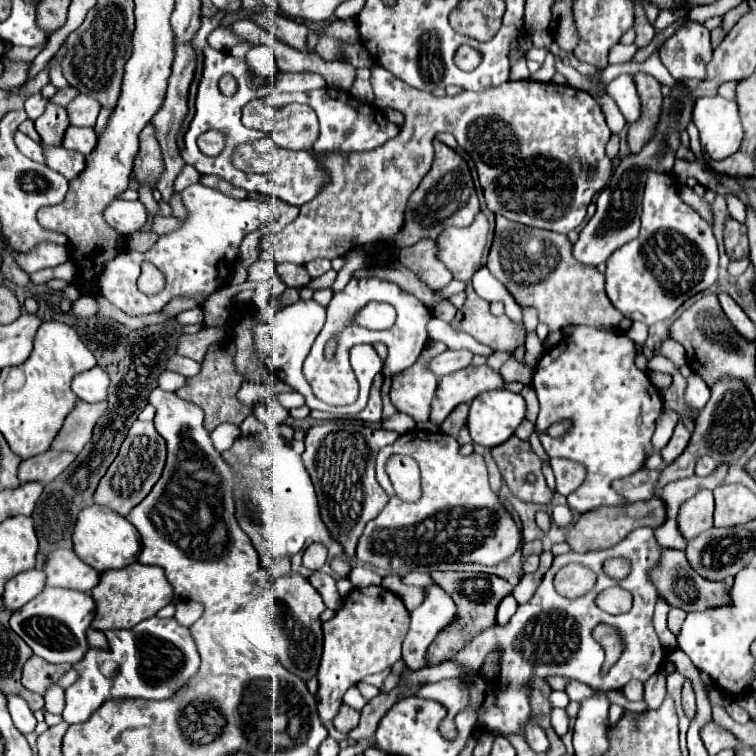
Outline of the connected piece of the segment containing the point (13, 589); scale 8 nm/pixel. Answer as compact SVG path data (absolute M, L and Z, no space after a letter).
M38 569L24 571L6 583L2 593L4 607L8 611L18 611L22 605L32 601L42 589L44 589L44 573Z

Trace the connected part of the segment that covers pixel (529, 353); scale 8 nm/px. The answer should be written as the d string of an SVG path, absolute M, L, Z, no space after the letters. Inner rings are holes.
M530 331L528 337L526 337L526 355L524 355L526 365L534 367L534 365L540 361L542 353L544 353L544 345L542 345L542 341L538 339L536 331Z

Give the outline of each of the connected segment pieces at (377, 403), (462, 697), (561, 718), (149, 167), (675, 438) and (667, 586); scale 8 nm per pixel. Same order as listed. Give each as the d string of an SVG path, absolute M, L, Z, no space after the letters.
M378 373L378 375L376 375L376 381L372 383L372 389L370 389L370 401L368 401L366 409L360 411L360 413L356 415L356 419L360 419L360 421L370 421L370 423L378 423L378 421L382 421L380 385L382 385L382 375Z
M444 679L438 683L428 683L420 687L416 695L424 699L442 701L442 705L448 707L448 713L458 713L468 701L468 693L458 685L458 679Z
M554 709L552 711L552 727L560 737L566 735L566 731L568 731L568 715L566 715L564 709Z
M146 125L144 131L140 133L140 151L134 161L134 173L138 183L148 181L150 185L156 183L156 177L162 173L162 153L160 145L154 137L152 125Z
M678 421L676 427L674 427L674 435L672 435L672 439L670 439L668 445L660 451L662 457L664 457L664 463L666 463L666 465L672 463L672 461L686 449L688 441L690 441L690 433L688 433L688 429L686 429L686 425L684 425L682 421Z
M662 549L662 555L656 563L656 569L650 573L650 581L656 587L658 595L670 605L670 607L682 607L684 611L702 611L706 607L716 607L728 603L728 593L722 583L712 583L700 577L686 561L684 551L678 549Z

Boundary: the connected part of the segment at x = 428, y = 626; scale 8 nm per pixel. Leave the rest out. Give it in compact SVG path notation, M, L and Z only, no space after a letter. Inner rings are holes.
M438 585L426 587L424 603L410 613L410 631L402 645L402 657L406 667L422 669L428 665L428 647L440 631L456 619L456 603Z

